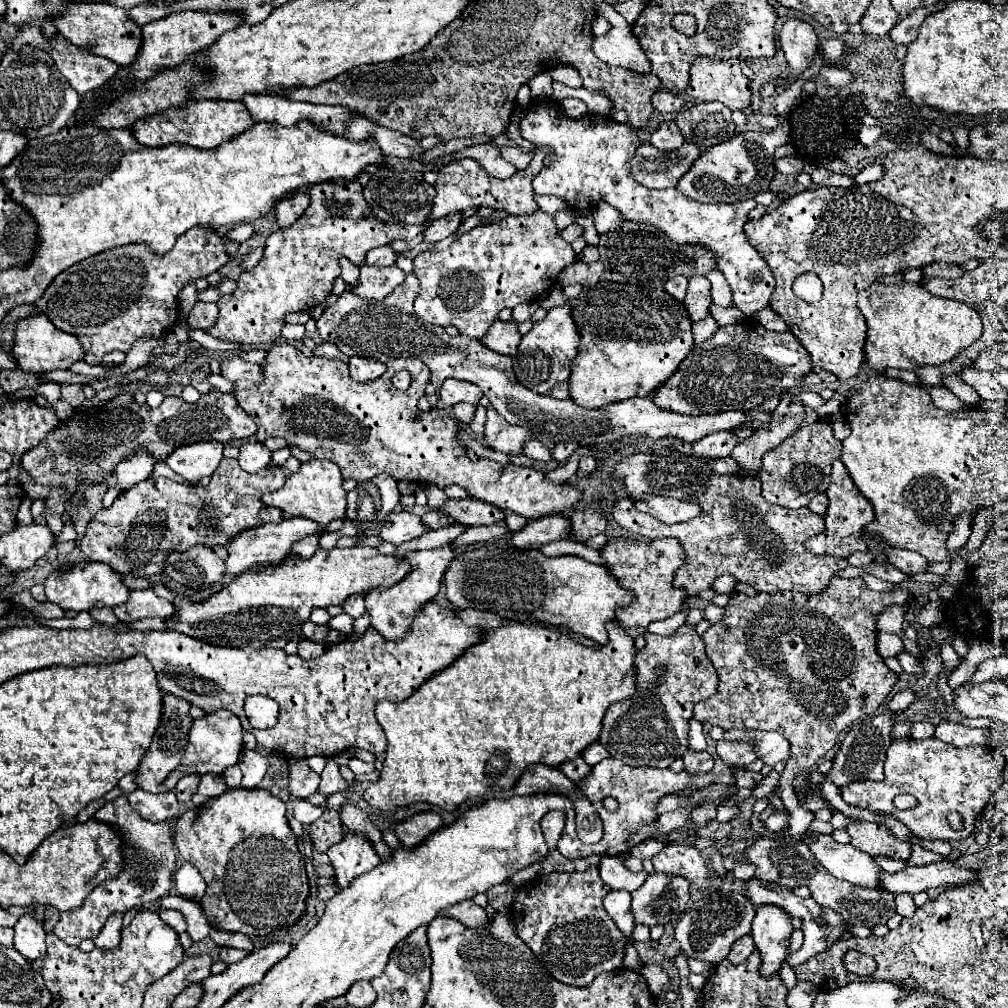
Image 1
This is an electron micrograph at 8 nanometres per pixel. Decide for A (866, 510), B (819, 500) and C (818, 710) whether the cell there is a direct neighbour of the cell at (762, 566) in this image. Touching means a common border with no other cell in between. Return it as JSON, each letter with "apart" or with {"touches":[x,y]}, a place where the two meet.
{"A":{"touches":[818,555]},"B":{"touches":[814,511]},"C":{"touches":[798,591]}}

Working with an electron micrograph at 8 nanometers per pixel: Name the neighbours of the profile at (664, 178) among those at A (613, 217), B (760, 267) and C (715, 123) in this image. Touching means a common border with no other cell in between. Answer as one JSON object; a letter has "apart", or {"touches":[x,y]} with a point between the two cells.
{"A":"apart","B":{"touches":[640,183]},"C":{"touches":[694,143]}}

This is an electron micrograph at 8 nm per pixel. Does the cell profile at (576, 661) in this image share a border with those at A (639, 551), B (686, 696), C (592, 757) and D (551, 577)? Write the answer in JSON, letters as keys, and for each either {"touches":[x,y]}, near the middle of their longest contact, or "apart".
{"A":{"touches":[618,623]},"B":{"touches":[609,706]},"C":{"touches":[586,747]},"D":{"touches":[542,621]}}

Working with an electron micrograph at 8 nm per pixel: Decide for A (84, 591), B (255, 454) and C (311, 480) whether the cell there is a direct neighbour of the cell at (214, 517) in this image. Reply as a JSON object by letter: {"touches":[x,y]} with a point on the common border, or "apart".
{"A":{"touches":[105,563]},"B":{"touches":[248,471]},"C":{"touches":[271,492]}}

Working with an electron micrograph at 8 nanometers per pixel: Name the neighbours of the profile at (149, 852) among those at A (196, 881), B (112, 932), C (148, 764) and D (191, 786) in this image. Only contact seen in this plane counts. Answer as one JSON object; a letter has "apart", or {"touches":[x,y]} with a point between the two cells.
{"A":{"touches":[172,881]},"B":{"touches":[105,922]},"C":{"touches":[136,779]},"D":"apart"}

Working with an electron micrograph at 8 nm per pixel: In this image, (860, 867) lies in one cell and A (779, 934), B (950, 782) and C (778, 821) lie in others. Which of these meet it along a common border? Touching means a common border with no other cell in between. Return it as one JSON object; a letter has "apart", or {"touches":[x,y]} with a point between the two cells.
{"A":"apart","B":"apart","C":"apart"}

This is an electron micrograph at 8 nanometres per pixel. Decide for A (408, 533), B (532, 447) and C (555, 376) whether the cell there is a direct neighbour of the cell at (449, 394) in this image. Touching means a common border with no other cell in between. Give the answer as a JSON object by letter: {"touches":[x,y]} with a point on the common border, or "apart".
{"A":"apart","B":"apart","C":"apart"}

